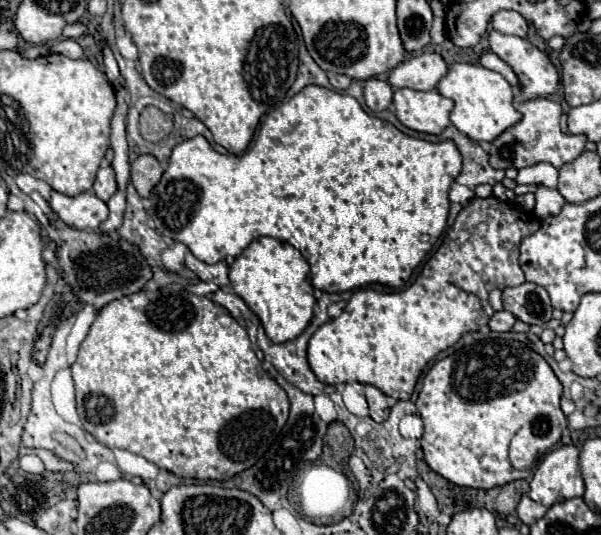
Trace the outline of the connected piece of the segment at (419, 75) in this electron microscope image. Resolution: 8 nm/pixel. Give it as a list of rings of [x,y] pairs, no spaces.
[[[419,54],[401,62],[391,74],[389,82],[395,88],[413,88],[413,90],[435,90],[439,80],[447,74],[447,62],[441,54]]]

